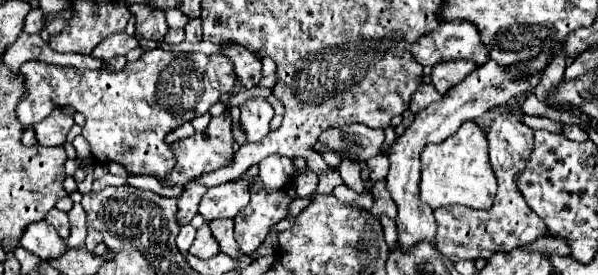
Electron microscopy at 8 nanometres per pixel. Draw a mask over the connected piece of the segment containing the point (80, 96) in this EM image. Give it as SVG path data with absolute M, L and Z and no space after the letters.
M155 48L143 54L137 60L137 64L127 64L121 72L77 70L77 68L53 66L45 62L23 64L21 72L25 76L27 96L17 104L17 118L21 120L23 126L41 122L45 116L49 116L49 112L57 104L71 106L77 112L81 112L87 120L81 136L89 142L91 154L97 162L101 164L117 162L133 176L149 174L149 176L159 178L161 182L171 174L177 162L175 152L171 150L171 144L165 142L165 136L177 126L181 126L183 122L193 120L195 116L201 116L201 114L209 114L209 108L219 102L219 96L223 92L231 92L237 80L231 60L221 54L205 56L201 52L171 52L171 50L161 50L161 48Z

